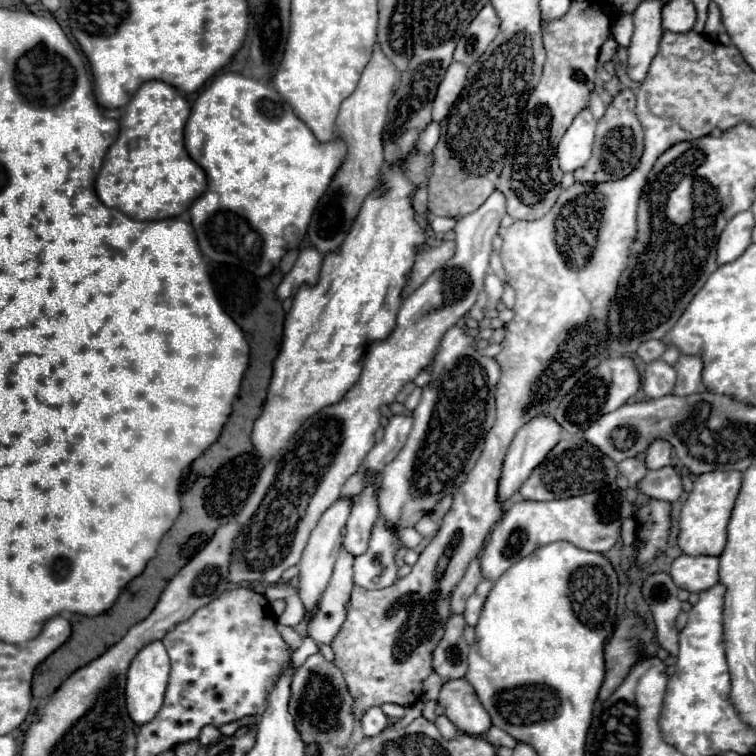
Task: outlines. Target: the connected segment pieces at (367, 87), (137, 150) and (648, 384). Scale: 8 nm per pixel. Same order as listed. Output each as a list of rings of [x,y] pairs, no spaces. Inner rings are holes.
[[[378,44],[374,46],[372,60],[368,62],[366,70],[362,72],[362,78],[358,82],[358,88],[352,96],[348,96],[342,106],[340,114],[336,118],[336,134],[340,140],[346,142],[348,156],[338,174],[334,176],[332,184],[328,186],[326,194],[320,198],[318,208],[312,216],[308,238],[310,244],[322,252],[322,254],[336,254],[358,216],[358,210],[364,202],[364,198],[376,188],[380,180],[380,170],[384,166],[384,148],[382,148],[382,132],[386,124],[386,110],[388,102],[392,98],[392,88],[398,82],[398,74],[390,62],[386,62],[386,56],[382,50],[378,50]]]
[[[160,80],[144,82],[140,86],[140,90],[126,106],[126,112],[120,120],[120,136],[110,146],[102,170],[96,178],[98,198],[108,208],[116,208],[134,220],[164,220],[164,218],[180,216],[206,190],[204,170],[194,160],[190,160],[184,148],[184,124],[188,114],[190,114],[190,106],[174,86]]]
[[[650,362],[644,370],[642,388],[648,398],[662,398],[674,392],[676,370],[666,362]]]

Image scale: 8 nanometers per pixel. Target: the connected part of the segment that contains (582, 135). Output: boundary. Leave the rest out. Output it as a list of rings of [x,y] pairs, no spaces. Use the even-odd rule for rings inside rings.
[[[582,110],[556,146],[556,158],[562,172],[576,172],[588,162],[594,142],[594,130],[596,120],[592,118],[590,110]]]

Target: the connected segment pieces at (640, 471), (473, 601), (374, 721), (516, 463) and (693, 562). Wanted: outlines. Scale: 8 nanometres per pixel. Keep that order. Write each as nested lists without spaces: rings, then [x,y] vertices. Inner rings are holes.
[[[628,458],[628,460],[624,460],[624,462],[618,464],[618,472],[630,482],[632,488],[636,488],[634,484],[638,484],[638,482],[646,476],[648,468],[646,468],[646,464],[640,462],[638,458]]]
[[[482,580],[478,584],[478,590],[468,598],[466,602],[466,610],[464,610],[464,620],[468,626],[476,626],[478,624],[478,618],[480,618],[480,612],[482,612],[482,606],[490,594],[490,588],[492,588],[492,582],[490,580]]]
[[[374,706],[374,708],[370,708],[370,710],[364,714],[360,726],[362,726],[364,736],[378,736],[384,728],[390,726],[390,718],[382,712],[382,708]]]
[[[538,414],[536,418],[532,418],[530,422],[526,422],[526,426],[522,426],[518,430],[518,434],[514,436],[514,442],[510,444],[510,450],[508,450],[506,458],[504,458],[504,468],[502,468],[498,498],[508,500],[522,486],[522,482],[532,474],[532,470],[548,456],[548,452],[560,442],[560,438],[562,438],[562,426],[552,416]]]
[[[680,556],[672,562],[670,576],[674,584],[688,592],[702,592],[718,584],[718,558],[714,556]]]

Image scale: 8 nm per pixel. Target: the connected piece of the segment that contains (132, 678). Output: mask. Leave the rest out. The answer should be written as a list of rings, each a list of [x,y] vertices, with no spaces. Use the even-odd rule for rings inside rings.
[[[160,640],[144,646],[136,654],[136,658],[132,660],[132,664],[128,668],[128,682],[126,682],[126,708],[128,708],[130,718],[136,724],[150,722],[158,714],[158,710],[162,708],[164,692],[166,692],[166,684],[168,684],[168,674],[170,674],[170,658],[168,658],[168,652]]]

